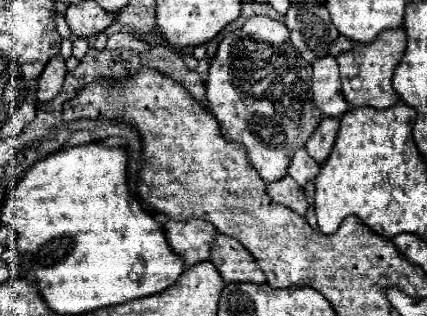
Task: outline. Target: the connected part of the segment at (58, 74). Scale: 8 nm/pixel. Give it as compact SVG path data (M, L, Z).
M54 56L46 64L46 68L44 68L44 72L42 72L40 80L38 80L38 102L52 100L60 92L64 76L66 76L64 58L62 56Z

